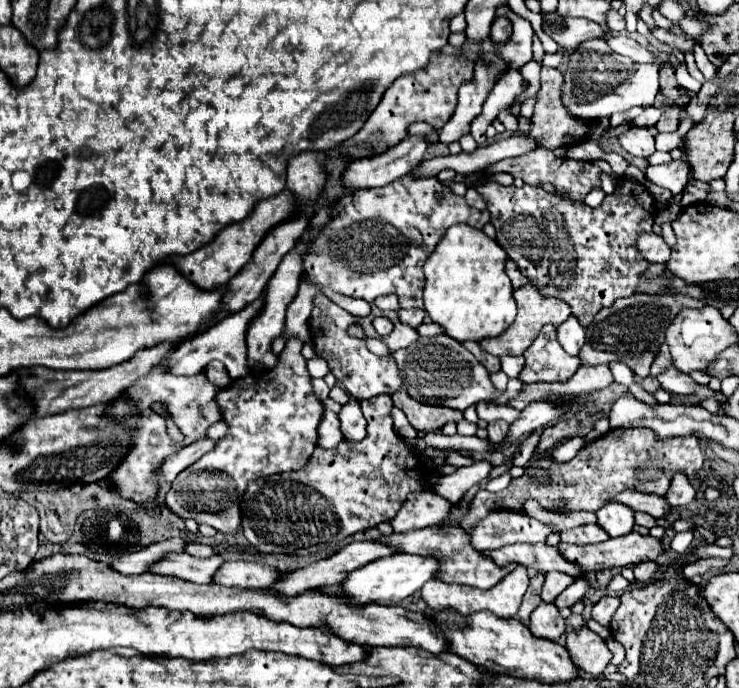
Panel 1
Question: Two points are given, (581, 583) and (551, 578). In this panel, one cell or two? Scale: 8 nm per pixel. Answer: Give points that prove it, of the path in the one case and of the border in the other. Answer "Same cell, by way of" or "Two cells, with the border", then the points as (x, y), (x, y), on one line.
Two cells, with the border (553, 603), (555, 598), (565, 591), (565, 588), (568, 588), (575, 582), (576, 577)

